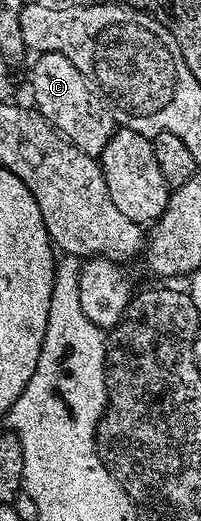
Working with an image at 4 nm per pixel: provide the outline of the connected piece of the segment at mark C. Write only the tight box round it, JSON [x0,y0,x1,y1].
[32,52,114,157]

